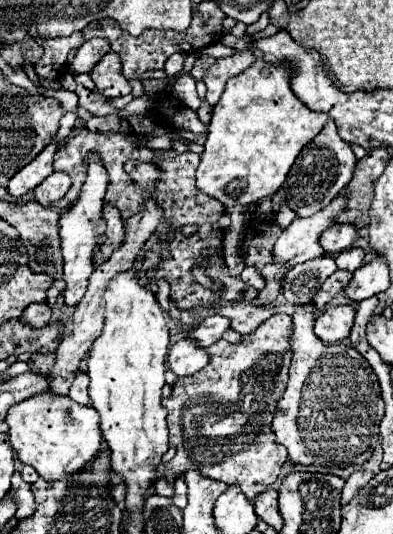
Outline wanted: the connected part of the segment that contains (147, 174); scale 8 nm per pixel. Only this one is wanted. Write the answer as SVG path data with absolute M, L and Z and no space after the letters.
M129 160L124 164L124 170L126 174L132 176L132 180L144 188L144 190L152 190L156 178L160 176L160 170L156 170L156 166L152 164L144 164L144 162L139 162L136 160Z

